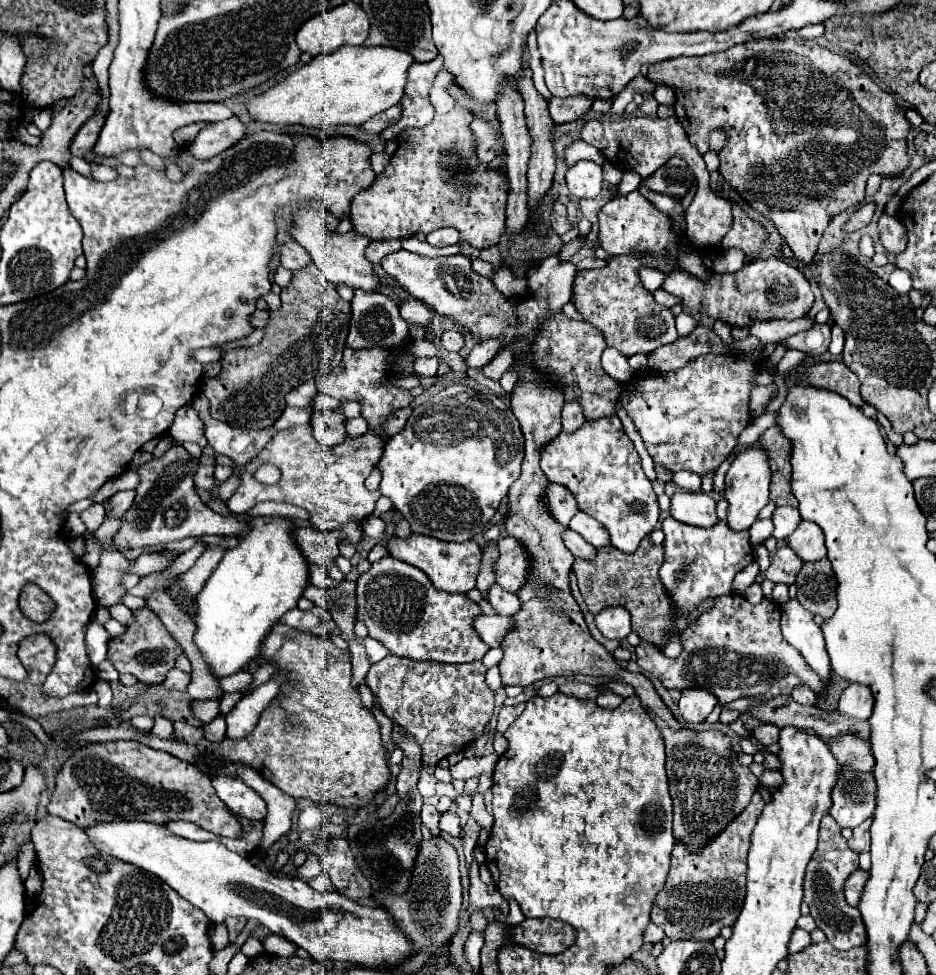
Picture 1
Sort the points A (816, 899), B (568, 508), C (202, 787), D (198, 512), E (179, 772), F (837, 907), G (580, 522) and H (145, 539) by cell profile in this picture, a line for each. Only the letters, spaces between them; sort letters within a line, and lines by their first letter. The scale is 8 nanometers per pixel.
A F
B
C E
D H
G

